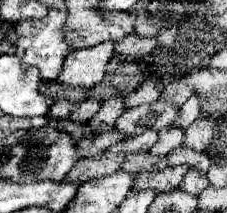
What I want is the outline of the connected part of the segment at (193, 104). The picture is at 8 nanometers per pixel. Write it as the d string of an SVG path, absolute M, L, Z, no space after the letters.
M193 94L193 96L191 96L191 98L181 106L179 116L175 118L173 126L181 128L181 130L187 130L187 128L189 128L189 124L191 124L191 122L195 122L195 120L199 118L199 114L201 114L201 98Z

